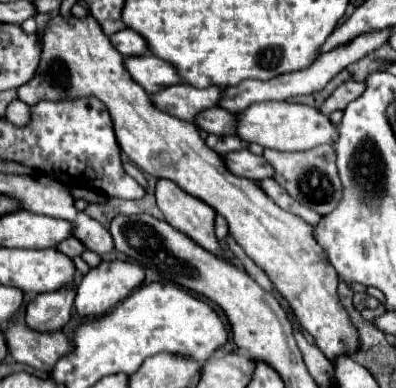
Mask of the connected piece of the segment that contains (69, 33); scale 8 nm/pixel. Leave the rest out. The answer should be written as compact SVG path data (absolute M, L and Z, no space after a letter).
M52 17L42 39L42 57L36 75L16 91L18 99L26 105L82 97L100 99L112 117L120 149L140 169L154 177L172 179L184 191L214 207L214 211L228 221L230 235L246 251L246 255L266 271L270 281L292 305L304 331L314 335L316 347L330 361L358 349L358 333L338 301L336 287L340 277L312 235L316 227L276 207L276 203L272 203L272 199L268 199L250 179L232 175L232 171L224 167L224 159L206 147L194 123L164 115L164 111L152 107L150 95L128 75L124 57L100 31L96 19Z

